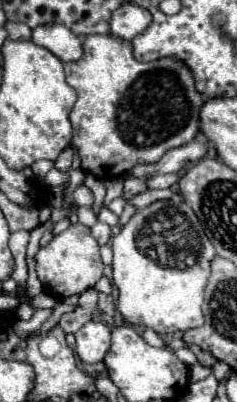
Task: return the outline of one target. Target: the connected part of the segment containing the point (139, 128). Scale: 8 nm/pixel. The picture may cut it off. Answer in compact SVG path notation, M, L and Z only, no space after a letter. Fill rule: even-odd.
M86 35L82 41L84 55L78 61L64 63L66 83L76 89L76 103L70 111L70 123L74 127L72 145L78 149L82 171L98 179L112 179L126 175L138 163L154 163L166 151L182 147L198 135L198 111L204 97L196 91L190 69L172 57L164 57L152 63L136 61L132 45L126 39L112 35Z

